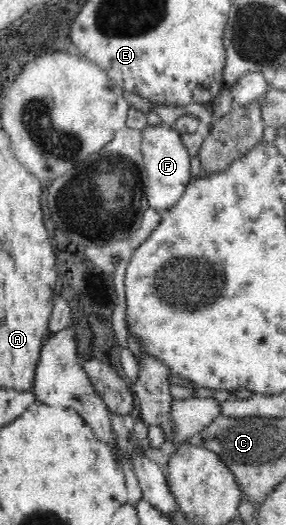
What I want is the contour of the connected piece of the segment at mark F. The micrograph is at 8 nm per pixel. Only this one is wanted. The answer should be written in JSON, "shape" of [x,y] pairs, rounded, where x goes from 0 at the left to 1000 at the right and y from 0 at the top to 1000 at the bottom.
{"shape":[[[570,232],[549,238],[514,238],[497,250],[497,297],[514,328],[517,394],[570,402],[594,396],[636,373],[657,350],[664,320],[661,291],[633,270],[633,253]]]}

